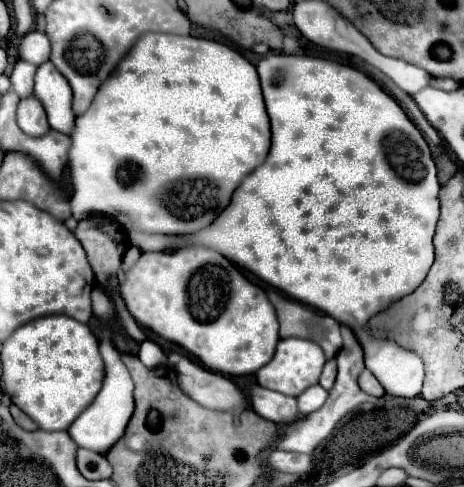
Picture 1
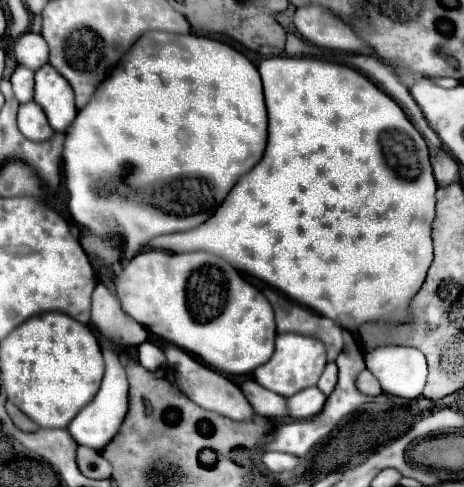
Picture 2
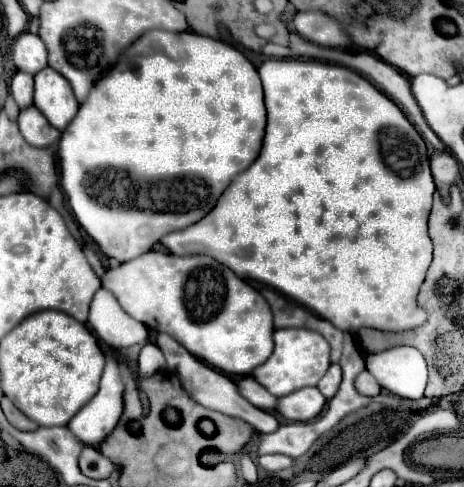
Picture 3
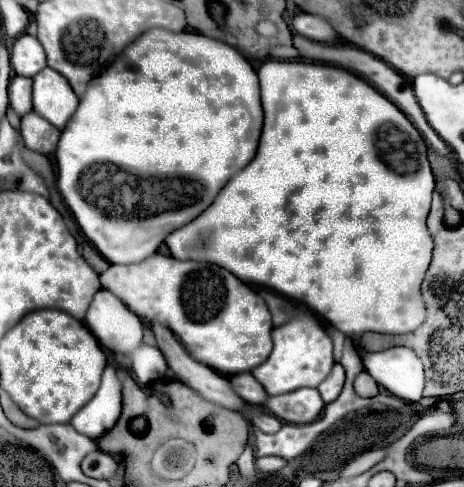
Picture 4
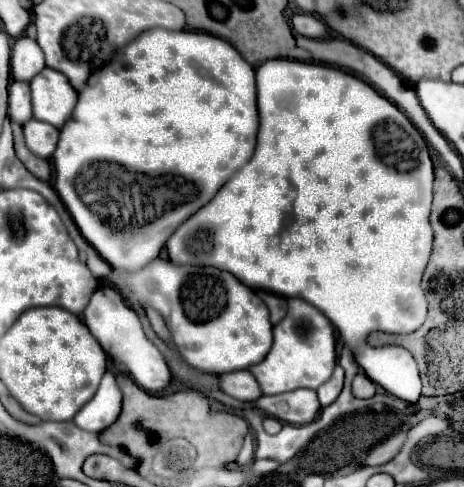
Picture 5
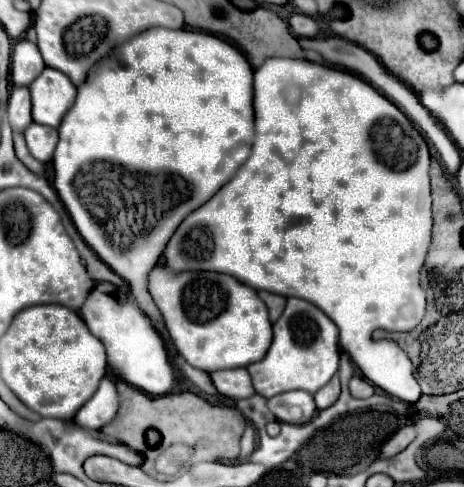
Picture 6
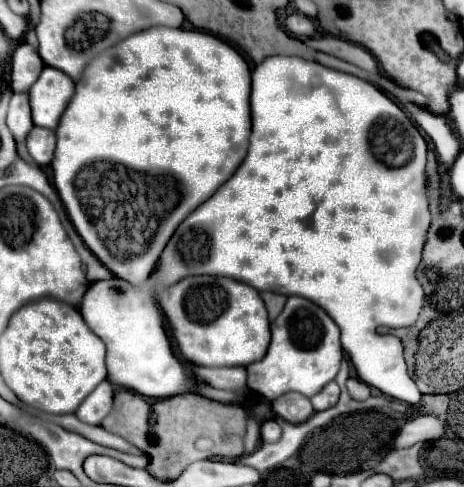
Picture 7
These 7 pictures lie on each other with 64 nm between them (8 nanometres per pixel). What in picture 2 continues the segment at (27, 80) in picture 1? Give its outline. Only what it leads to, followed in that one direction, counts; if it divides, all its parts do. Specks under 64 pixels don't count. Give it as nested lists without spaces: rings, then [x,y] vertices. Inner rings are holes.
[[[16,66],[14,74],[10,76],[14,96],[18,98],[18,102],[32,100],[32,76],[34,76],[34,72],[30,68],[24,68],[24,66]]]

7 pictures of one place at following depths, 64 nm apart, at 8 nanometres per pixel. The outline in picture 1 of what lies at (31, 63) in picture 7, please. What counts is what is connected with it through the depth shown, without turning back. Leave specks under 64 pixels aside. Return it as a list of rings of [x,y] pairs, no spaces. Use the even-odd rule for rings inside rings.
[[[28,32],[28,36],[24,36],[20,42],[20,58],[38,66],[50,58],[50,50],[50,40],[44,36],[44,32]]]

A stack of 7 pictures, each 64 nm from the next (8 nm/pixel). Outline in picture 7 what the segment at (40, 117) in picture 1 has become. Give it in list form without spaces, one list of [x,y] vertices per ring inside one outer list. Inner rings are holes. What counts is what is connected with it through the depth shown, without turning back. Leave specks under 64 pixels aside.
[[[34,126],[34,128],[28,132],[26,142],[28,142],[28,152],[30,152],[30,156],[32,156],[40,166],[46,166],[46,164],[52,162],[54,148],[56,148],[56,132],[54,132],[54,130]]]

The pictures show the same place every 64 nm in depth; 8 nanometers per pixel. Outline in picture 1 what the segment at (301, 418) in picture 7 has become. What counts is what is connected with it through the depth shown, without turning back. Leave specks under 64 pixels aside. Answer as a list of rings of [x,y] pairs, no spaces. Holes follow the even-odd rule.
[[[314,384],[312,388],[308,388],[304,394],[298,396],[300,402],[300,416],[308,416],[312,414],[316,408],[320,408],[324,404],[324,400],[328,398],[328,390],[324,392],[324,388],[320,384]]]

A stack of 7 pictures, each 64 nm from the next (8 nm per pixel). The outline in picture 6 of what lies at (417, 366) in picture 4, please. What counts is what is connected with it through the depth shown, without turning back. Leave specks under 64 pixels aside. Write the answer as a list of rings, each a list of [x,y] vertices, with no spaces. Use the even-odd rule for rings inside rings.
[[[268,58],[256,72],[254,72],[254,112],[256,112],[256,136],[252,144],[252,154],[246,164],[236,172],[236,176],[224,184],[212,200],[200,206],[192,216],[188,216],[174,236],[170,238],[164,256],[166,264],[174,272],[182,270],[214,270],[214,272],[228,272],[236,276],[242,284],[252,286],[254,290],[268,290],[280,296],[296,296],[316,304],[340,330],[340,346],[352,356],[354,364],[362,370],[364,378],[372,384],[380,386],[386,394],[400,398],[404,402],[418,402],[420,398],[420,384],[414,378],[414,364],[408,354],[400,346],[392,346],[388,340],[372,342],[368,346],[368,338],[374,330],[382,328],[388,332],[410,332],[414,330],[426,310],[426,294],[420,286],[420,270],[424,266],[428,248],[430,248],[430,234],[432,234],[432,214],[430,214],[430,154],[424,138],[412,126],[412,122],[380,92],[376,92],[368,82],[360,80],[350,72],[342,72],[336,68],[328,68],[308,60],[292,60],[292,58]]]

